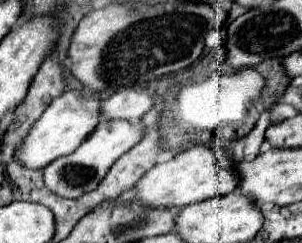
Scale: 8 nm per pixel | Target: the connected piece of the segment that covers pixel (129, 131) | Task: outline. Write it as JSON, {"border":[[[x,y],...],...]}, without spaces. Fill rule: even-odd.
{"border":[[[104,120],[96,126],[96,130],[76,148],[72,154],[64,158],[56,158],[52,164],[44,168],[44,182],[46,186],[64,198],[78,198],[90,190],[94,190],[100,180],[106,176],[110,166],[132,146],[136,146],[144,138],[144,126],[140,120],[126,122],[126,120]]]}

